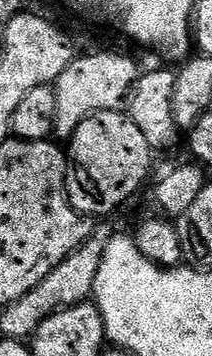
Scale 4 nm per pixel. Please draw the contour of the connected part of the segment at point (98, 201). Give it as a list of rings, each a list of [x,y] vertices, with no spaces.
[[[98,111],[81,125],[69,140],[69,179],[67,198],[76,211],[98,217],[111,215],[126,199],[139,191],[151,171],[153,149],[145,141],[145,133],[137,129],[130,114],[123,111]]]

